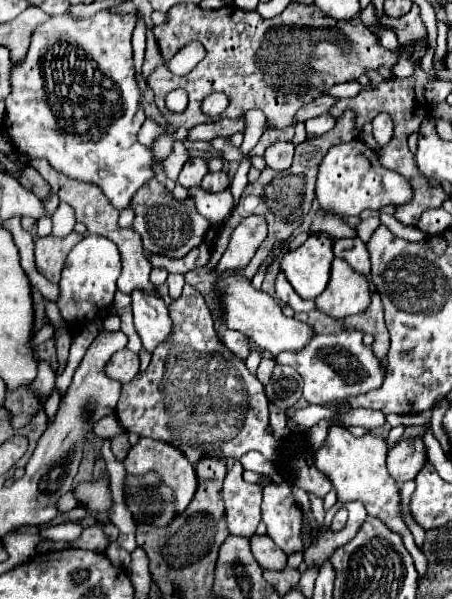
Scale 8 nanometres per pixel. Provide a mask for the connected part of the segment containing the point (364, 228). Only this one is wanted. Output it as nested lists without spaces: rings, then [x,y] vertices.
[[[370,217],[368,219],[362,220],[360,224],[355,227],[357,236],[364,243],[367,243],[367,241],[371,238],[371,235],[377,229],[379,224],[380,224],[379,217]]]

